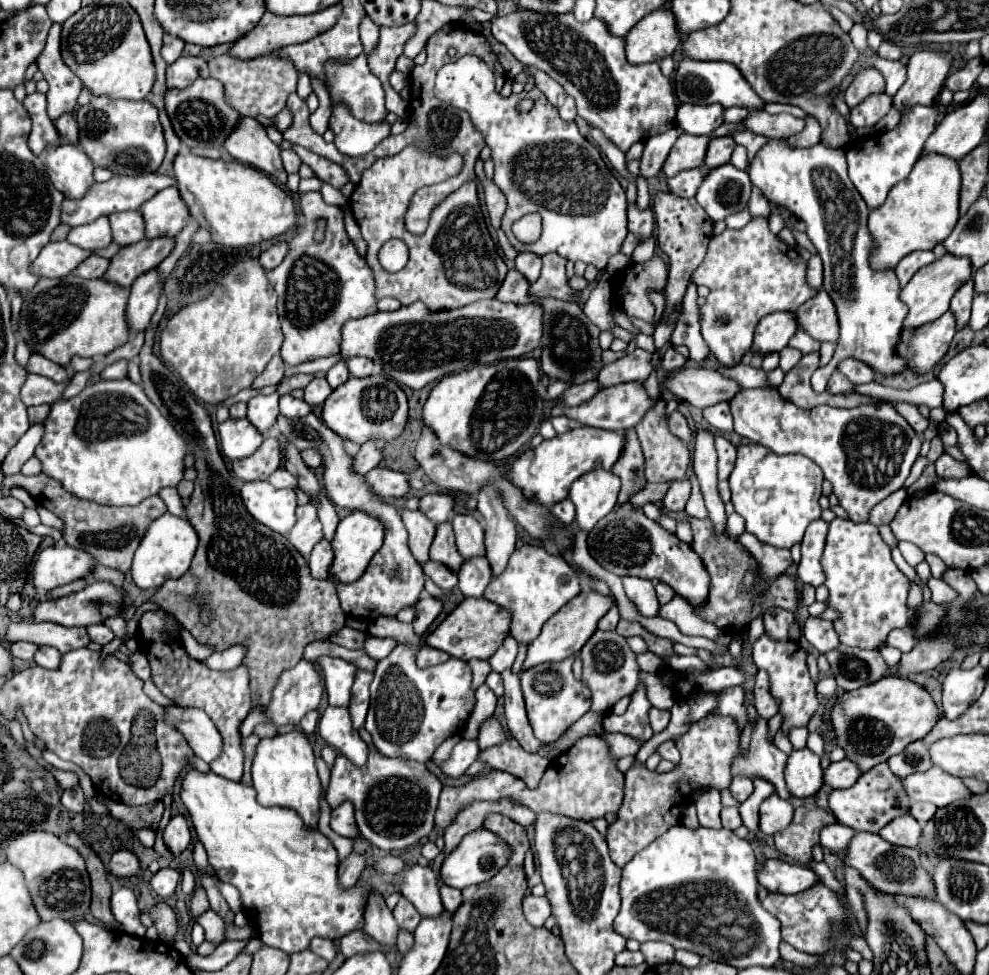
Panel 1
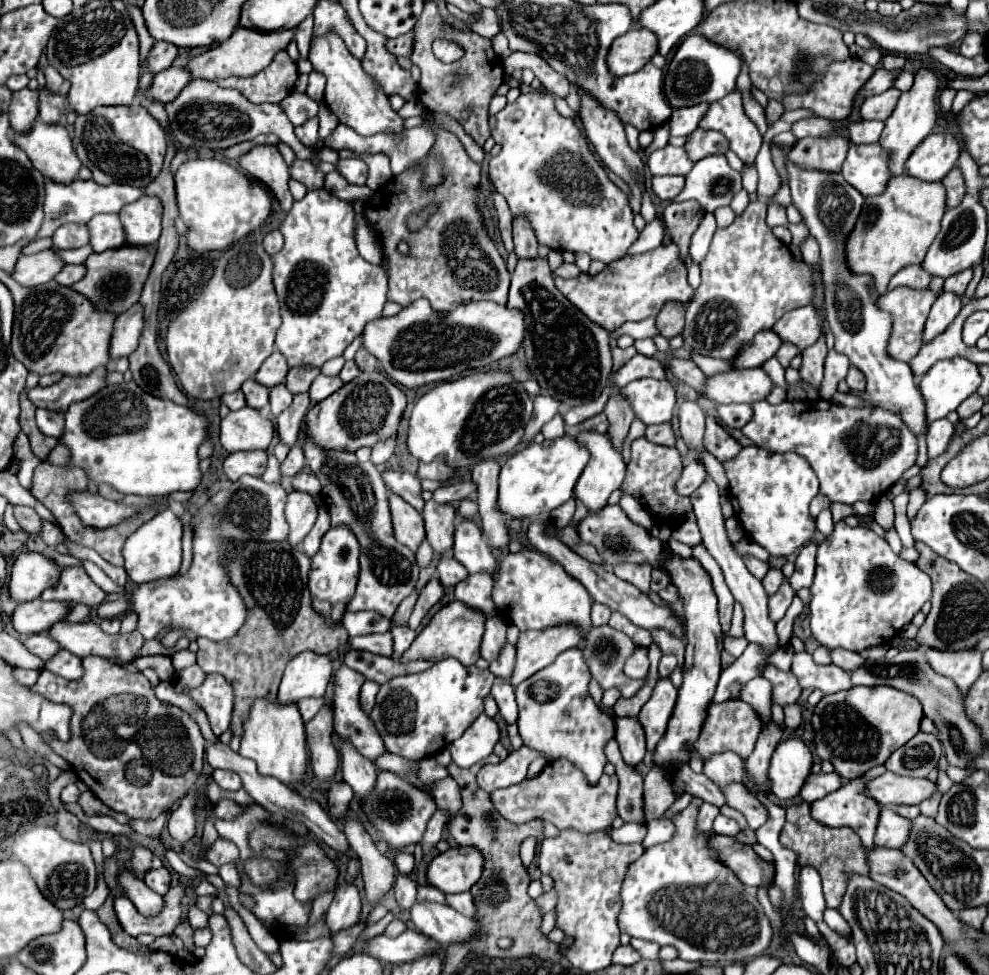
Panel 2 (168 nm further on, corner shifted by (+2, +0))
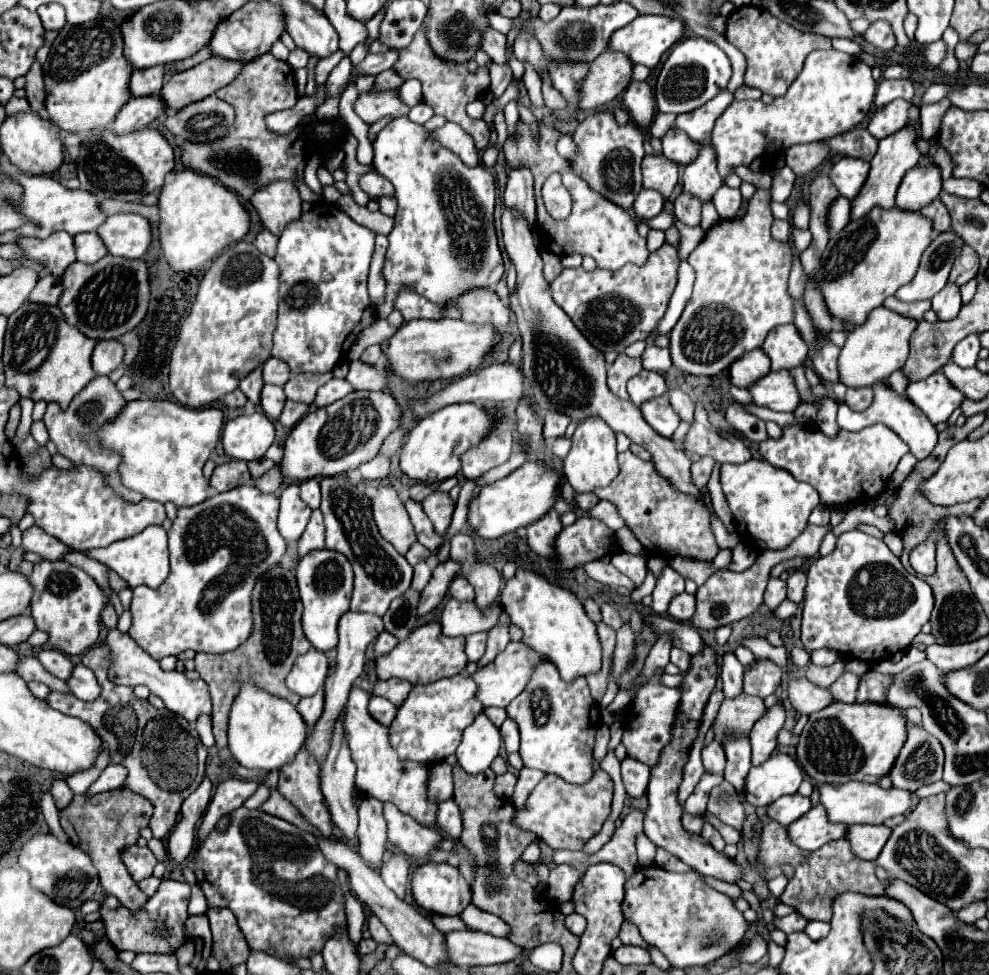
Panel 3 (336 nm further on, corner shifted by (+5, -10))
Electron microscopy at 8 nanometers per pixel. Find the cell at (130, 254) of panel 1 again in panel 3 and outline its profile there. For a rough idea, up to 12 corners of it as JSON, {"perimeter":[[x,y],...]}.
{"perimeter":[[145,260],[73,262],[59,308],[97,340],[133,330],[149,304]]}

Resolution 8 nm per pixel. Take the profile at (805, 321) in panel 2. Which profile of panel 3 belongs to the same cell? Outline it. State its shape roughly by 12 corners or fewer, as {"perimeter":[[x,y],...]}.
{"perimeter":[[795,324],[763,342],[771,370],[803,366],[809,348]]}

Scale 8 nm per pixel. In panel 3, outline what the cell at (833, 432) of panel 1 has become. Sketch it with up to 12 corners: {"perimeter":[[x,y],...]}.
{"perimeter":[[885,424],[759,442],[825,506],[869,504],[907,444]]}

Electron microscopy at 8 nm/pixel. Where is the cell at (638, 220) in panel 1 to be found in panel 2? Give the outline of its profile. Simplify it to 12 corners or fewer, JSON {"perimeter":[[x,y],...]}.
{"perimeter":[[586,90],[580,120],[590,144],[612,172],[632,188],[630,206],[640,212],[646,168],[628,146],[618,114],[602,110]]}

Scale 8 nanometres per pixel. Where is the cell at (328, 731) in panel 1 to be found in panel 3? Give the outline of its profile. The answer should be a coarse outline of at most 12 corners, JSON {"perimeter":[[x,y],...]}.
{"perimeter":[[359,804],[359,854],[377,868],[387,834],[383,804]]}

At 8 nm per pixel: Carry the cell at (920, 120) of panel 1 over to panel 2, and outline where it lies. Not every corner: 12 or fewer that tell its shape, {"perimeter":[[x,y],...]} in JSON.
{"perimeter":[[850,144],[842,176],[862,196],[890,172],[880,144]]}

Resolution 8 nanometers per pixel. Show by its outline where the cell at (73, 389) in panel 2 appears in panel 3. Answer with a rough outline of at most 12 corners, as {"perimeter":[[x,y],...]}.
{"perimeter":[[95,376],[67,410],[49,402],[43,422],[59,454],[95,468],[119,494],[119,456],[87,448],[87,434],[125,398]]}

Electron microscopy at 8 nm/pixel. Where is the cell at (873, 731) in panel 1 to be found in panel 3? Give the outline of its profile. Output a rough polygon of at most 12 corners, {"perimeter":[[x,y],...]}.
{"perimeter":[[879,702],[809,716],[797,762],[819,784],[879,782],[907,718]]}

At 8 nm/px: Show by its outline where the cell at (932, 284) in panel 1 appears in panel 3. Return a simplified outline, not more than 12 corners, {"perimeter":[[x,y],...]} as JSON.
{"perimeter":[[885,306],[849,332],[845,386],[889,378],[909,356],[917,320]]}

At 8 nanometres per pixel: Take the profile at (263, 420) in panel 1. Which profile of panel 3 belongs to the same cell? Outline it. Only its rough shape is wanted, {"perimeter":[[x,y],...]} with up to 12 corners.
{"perimeter":[[261,368],[241,380],[239,388],[257,406],[263,390]]}

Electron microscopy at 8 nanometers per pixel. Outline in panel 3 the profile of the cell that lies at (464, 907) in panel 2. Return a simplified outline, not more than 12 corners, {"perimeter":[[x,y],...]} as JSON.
{"perimeter":[[469,904],[459,916],[471,930],[507,936],[507,924]]}

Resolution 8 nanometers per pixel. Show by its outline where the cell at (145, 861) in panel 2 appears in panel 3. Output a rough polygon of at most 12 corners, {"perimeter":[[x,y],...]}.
{"perimeter":[[147,846],[121,854],[135,882],[149,878],[157,858]]}

